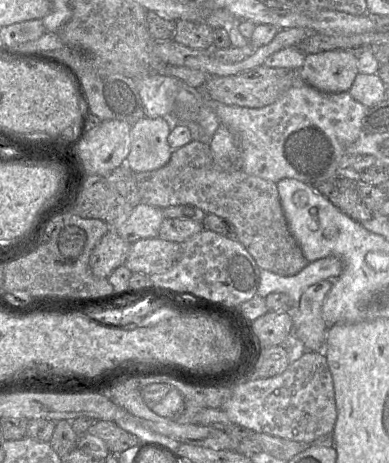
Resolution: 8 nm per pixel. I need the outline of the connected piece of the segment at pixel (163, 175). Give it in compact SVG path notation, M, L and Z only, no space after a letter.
M193 139L175 149L165 166L135 173L135 181L141 203L161 209L192 205L206 214L215 214L229 221L235 227L237 240L251 254L260 269L288 277L298 274L309 263L289 231L277 184L249 175L243 170L220 169L214 162L207 141Z

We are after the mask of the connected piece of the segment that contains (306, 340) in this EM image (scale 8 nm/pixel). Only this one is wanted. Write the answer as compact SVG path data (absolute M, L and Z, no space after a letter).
M323 280L308 287L302 294L295 311L293 334L304 344L307 352L322 351L325 346L328 326L322 316L322 305L333 286L333 281Z

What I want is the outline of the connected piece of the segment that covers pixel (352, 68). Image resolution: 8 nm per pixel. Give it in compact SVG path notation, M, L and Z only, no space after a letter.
M344 50L306 54L301 79L322 93L348 92L358 71L358 56Z

